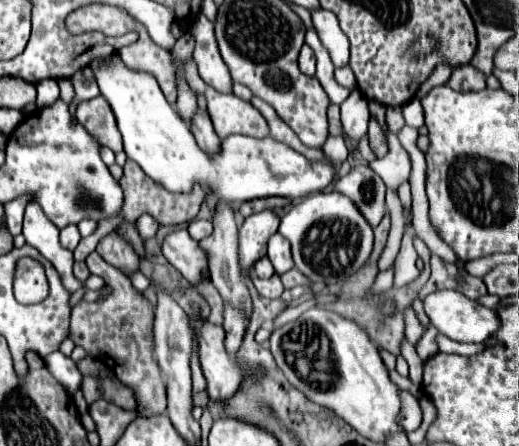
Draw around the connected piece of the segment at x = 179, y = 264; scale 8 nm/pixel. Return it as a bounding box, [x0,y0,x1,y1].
[162,228,208,286]

